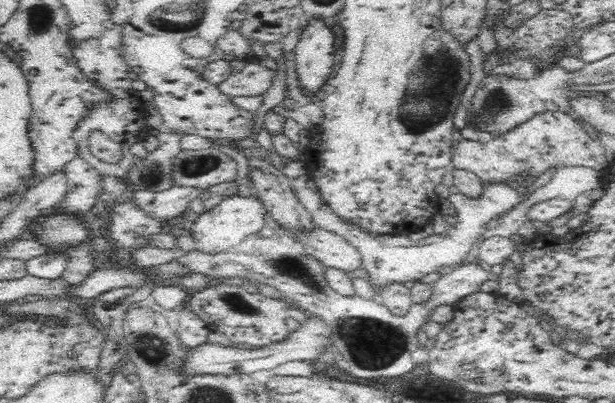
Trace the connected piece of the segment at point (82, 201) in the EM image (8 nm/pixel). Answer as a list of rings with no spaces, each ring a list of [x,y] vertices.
[[[81,157],[70,160],[63,170],[69,183],[69,190],[65,198],[59,202],[53,213],[75,212],[79,215],[87,213],[99,192],[97,185],[101,175],[85,159]]]

